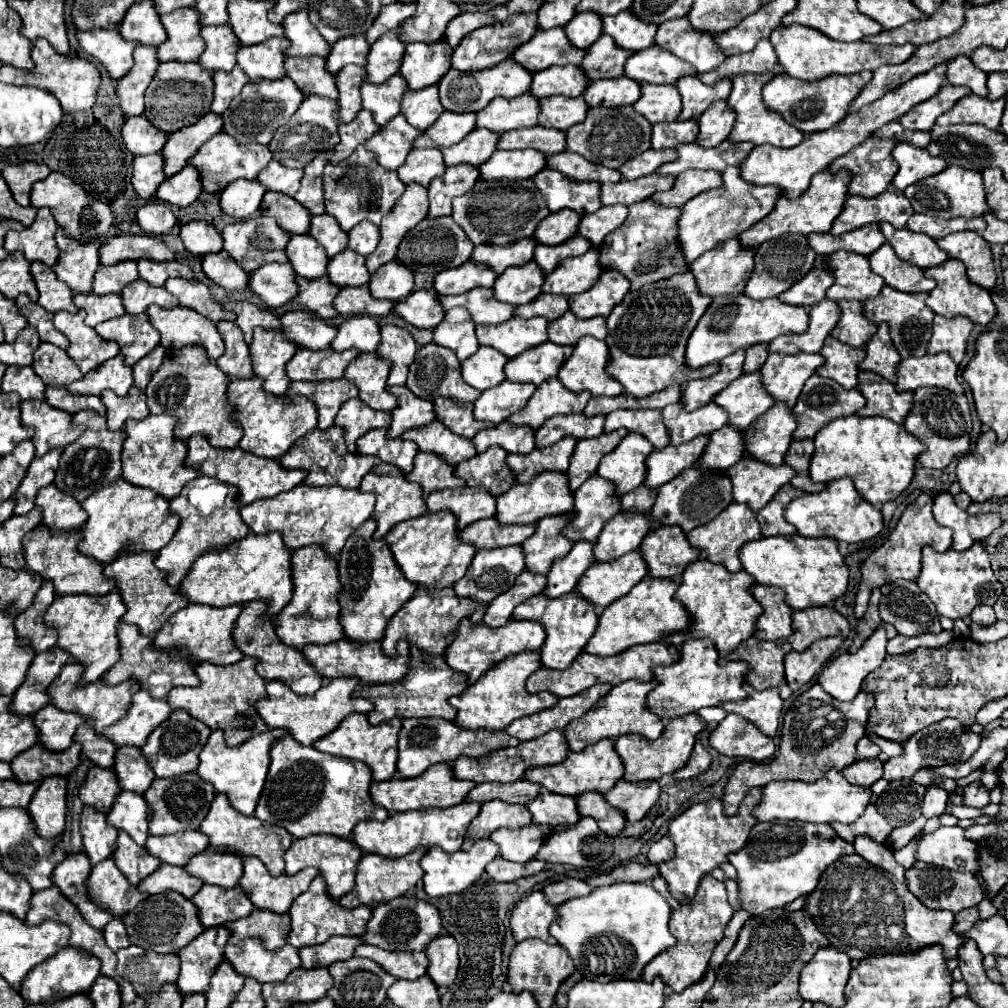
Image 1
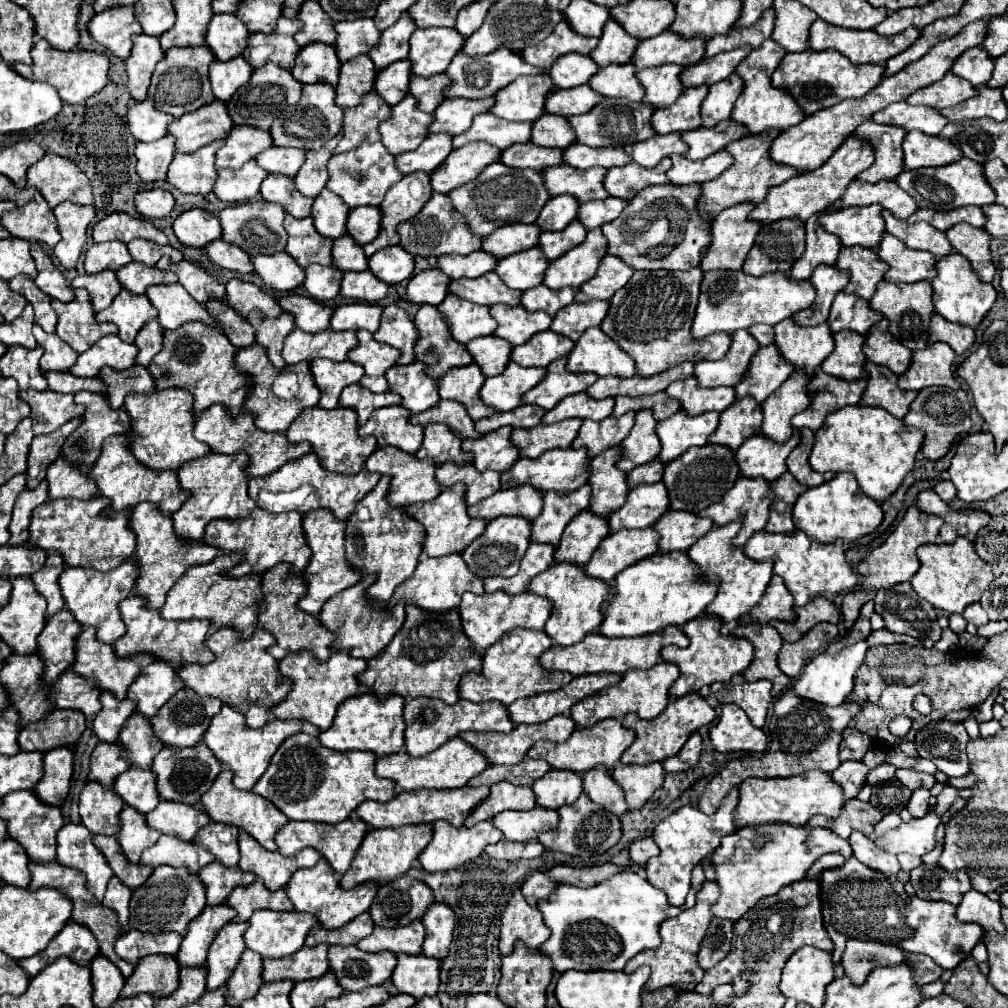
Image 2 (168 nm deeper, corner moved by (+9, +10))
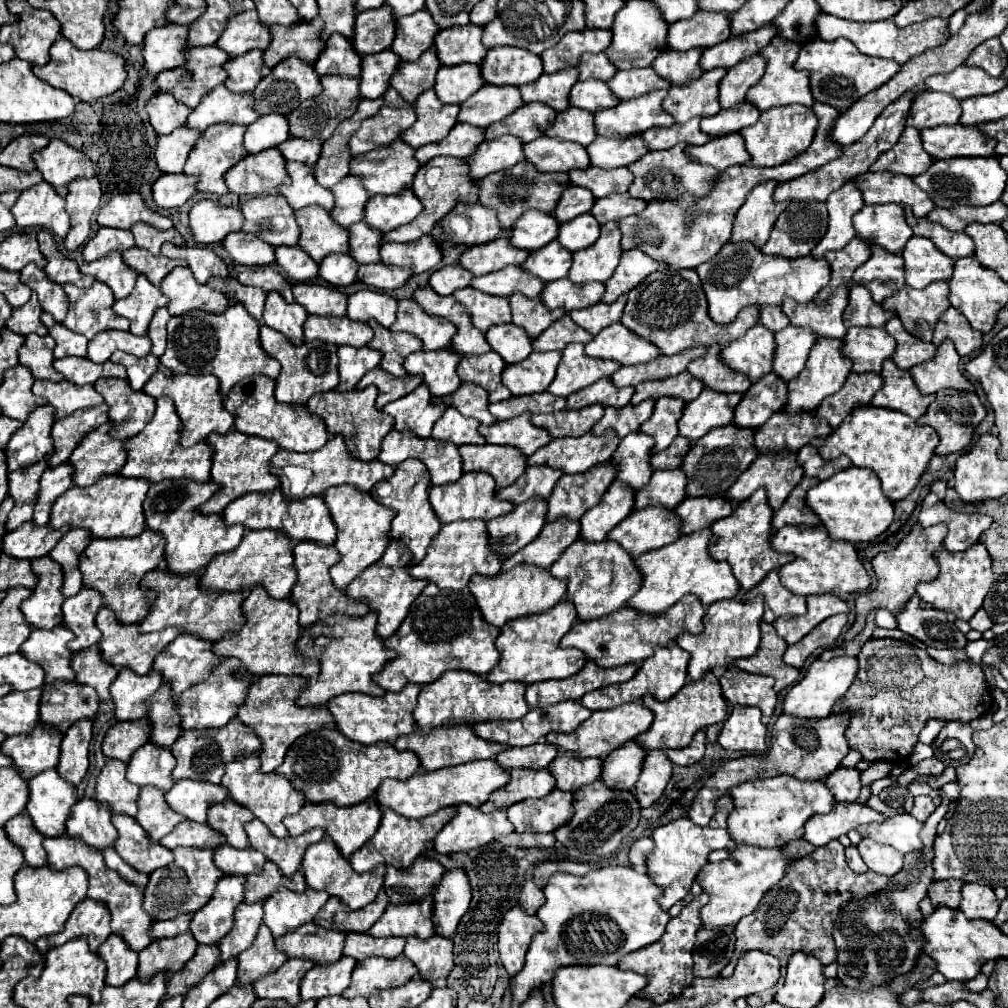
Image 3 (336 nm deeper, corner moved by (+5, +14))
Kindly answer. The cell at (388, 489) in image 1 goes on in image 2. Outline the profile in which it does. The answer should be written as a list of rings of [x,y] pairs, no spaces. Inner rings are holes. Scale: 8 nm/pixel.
[[[377,447],[373,451],[373,455],[367,459],[365,469],[391,477],[391,487],[389,487],[389,493],[387,493],[387,503],[393,509],[397,509],[397,507],[405,509],[405,507],[411,507],[415,503],[433,501],[439,495],[439,491],[441,491],[439,483],[435,481],[435,465],[431,461],[427,461],[427,459],[419,461],[419,459],[415,459],[415,455],[403,453],[403,451],[395,449],[395,447]]]

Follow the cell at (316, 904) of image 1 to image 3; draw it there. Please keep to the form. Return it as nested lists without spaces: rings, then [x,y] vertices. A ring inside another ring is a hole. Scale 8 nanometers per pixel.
[[[323,837],[319,843],[309,845],[307,853],[303,857],[303,873],[307,879],[307,887],[315,889],[315,891],[327,891],[329,895],[337,895],[341,897],[341,901],[351,909],[363,909],[365,905],[369,905],[379,889],[383,887],[383,875],[385,875],[385,865],[379,865],[379,869],[371,871],[371,873],[355,873],[355,869],[351,869],[349,859],[345,859],[339,849],[335,849],[331,837]]]

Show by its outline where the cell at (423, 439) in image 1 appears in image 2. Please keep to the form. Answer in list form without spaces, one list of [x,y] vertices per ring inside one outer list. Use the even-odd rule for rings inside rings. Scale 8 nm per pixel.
[[[439,401],[433,409],[427,409],[419,415],[411,415],[409,421],[413,425],[431,425],[443,423],[461,439],[477,439],[479,433],[473,429],[473,421],[465,413],[465,407],[457,401]]]

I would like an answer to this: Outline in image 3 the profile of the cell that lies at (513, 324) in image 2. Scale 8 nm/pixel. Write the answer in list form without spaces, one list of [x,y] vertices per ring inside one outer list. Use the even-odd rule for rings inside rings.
[[[521,293],[511,295],[511,311],[513,311],[513,323],[523,327],[529,337],[541,335],[553,321],[563,317],[563,309],[547,309],[541,301],[541,297],[529,299]]]

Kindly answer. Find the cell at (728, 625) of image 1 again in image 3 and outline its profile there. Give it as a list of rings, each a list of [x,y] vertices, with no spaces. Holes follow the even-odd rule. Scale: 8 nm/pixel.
[[[757,489],[751,497],[735,505],[735,511],[729,517],[719,519],[715,521],[715,525],[711,525],[713,533],[719,535],[719,541],[709,547],[709,553],[713,559],[727,561],[733,567],[733,573],[741,583],[743,591],[753,589],[769,571],[779,569],[787,561],[795,559],[791,557],[791,553],[775,553],[775,549],[771,549],[771,543],[769,543],[773,535],[771,515],[773,515],[773,509],[767,505],[765,489]]]

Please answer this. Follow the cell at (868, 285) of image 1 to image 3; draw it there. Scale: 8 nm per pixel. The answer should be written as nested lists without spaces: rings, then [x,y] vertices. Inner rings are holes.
[[[875,247],[871,259],[855,269],[853,281],[867,287],[877,303],[883,303],[905,285],[903,257],[899,257],[899,253],[887,253],[887,249]]]

